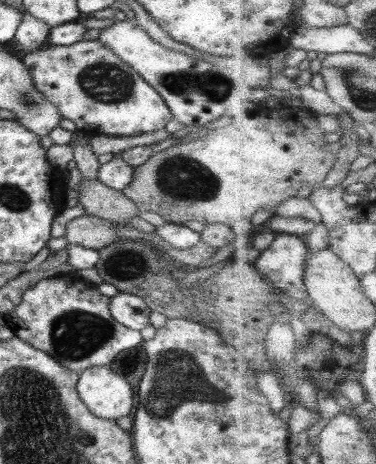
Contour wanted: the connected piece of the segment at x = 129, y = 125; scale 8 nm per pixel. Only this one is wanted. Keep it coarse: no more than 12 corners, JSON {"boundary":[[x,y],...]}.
{"boundary":[[96,40],[24,55],[84,136],[138,136],[170,111]]}

